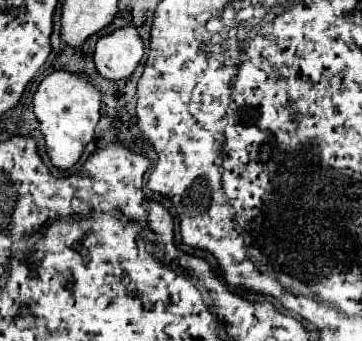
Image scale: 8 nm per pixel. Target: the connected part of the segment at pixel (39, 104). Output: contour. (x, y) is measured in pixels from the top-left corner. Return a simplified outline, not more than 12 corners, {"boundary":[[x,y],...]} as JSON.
{"boundary":[[59,68],[33,96],[47,154],[79,160],[99,122],[101,92]]}

